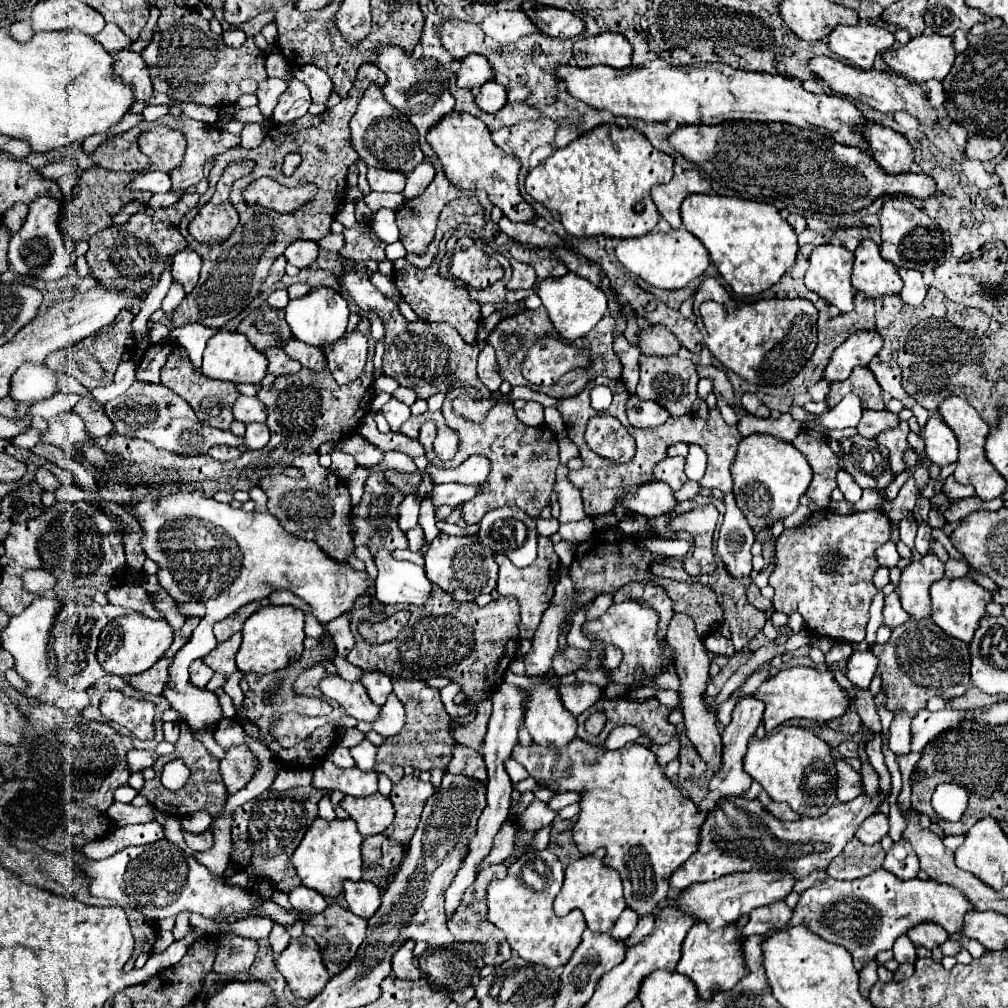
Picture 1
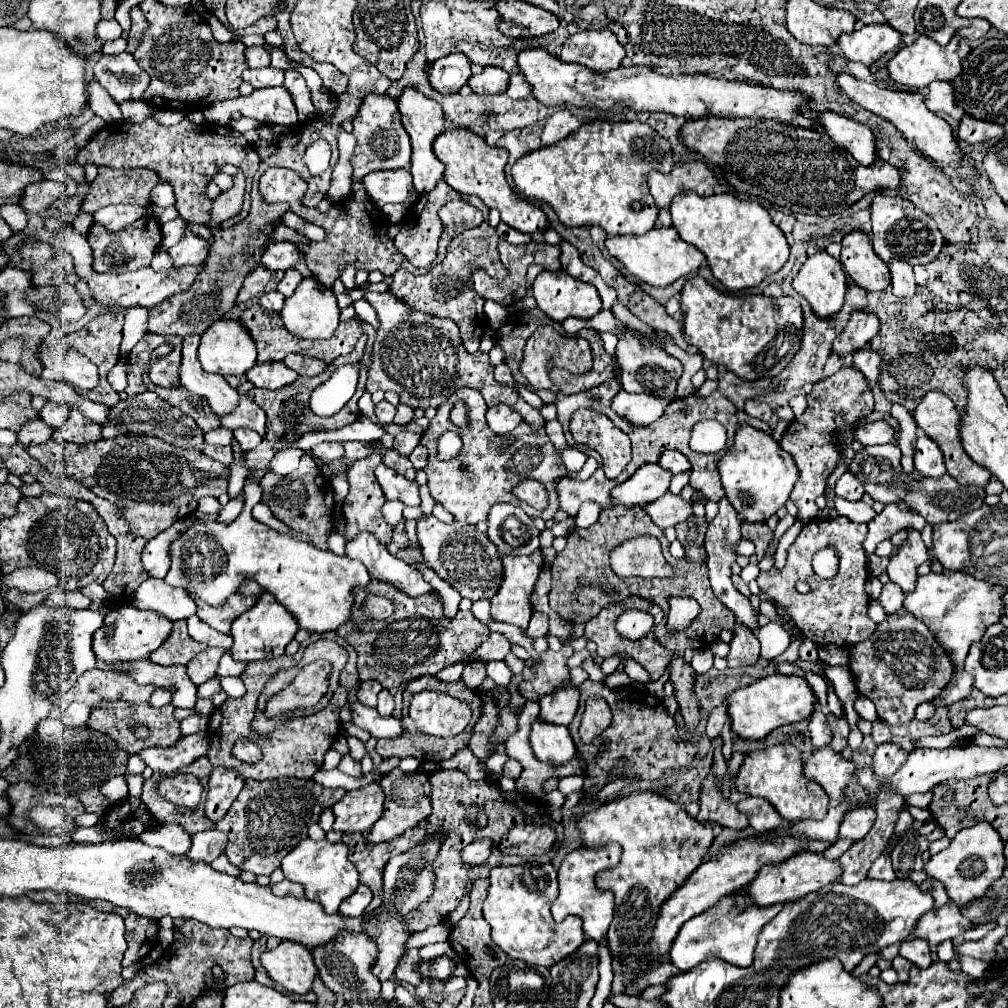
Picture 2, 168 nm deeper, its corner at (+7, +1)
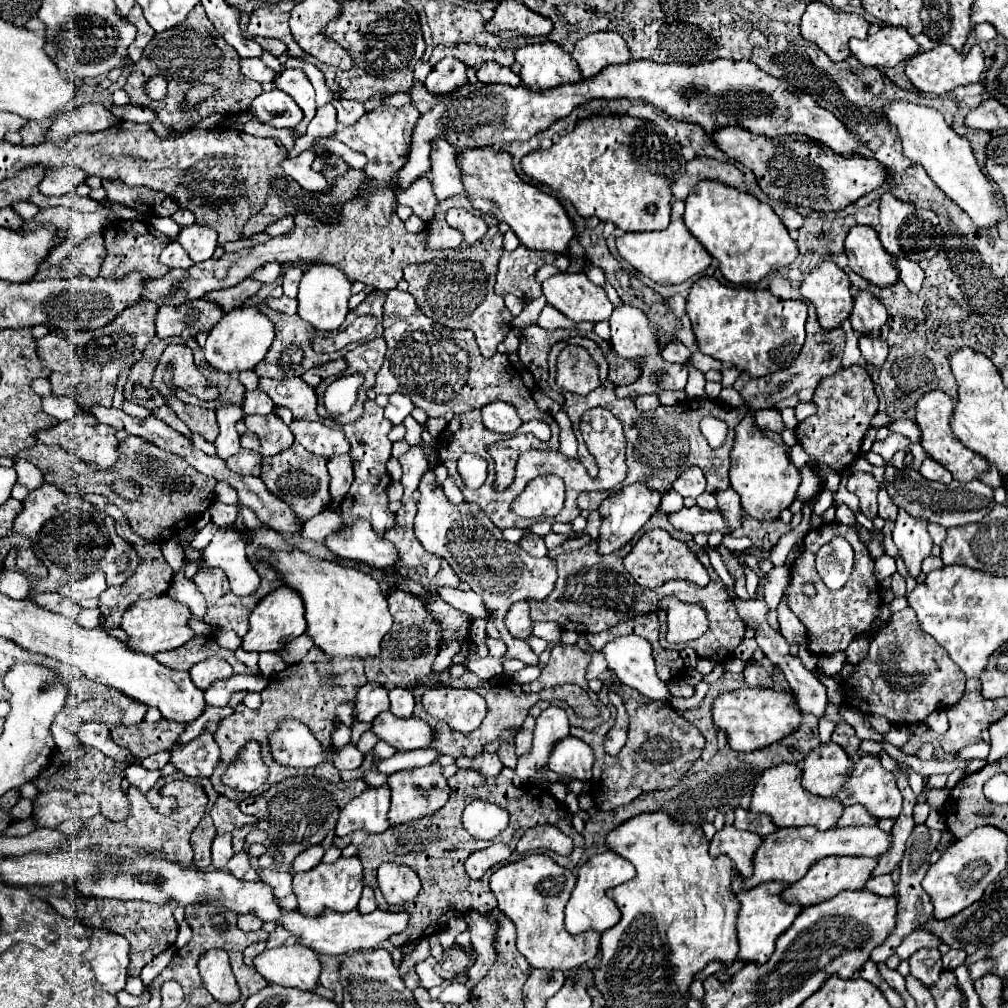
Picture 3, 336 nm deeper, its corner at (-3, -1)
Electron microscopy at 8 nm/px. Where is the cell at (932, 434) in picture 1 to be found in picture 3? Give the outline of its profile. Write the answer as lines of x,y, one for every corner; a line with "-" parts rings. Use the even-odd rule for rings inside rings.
925,458
919,472
927,478
927,480
937,480
943,484
949,484
953,480
953,476
949,474
949,470
945,470
945,466
941,466
939,462
933,462
933,458

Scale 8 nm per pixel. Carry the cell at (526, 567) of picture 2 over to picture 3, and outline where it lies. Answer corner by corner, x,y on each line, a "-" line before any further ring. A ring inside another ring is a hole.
521,600
513,604
505,616
505,626
511,632
511,636
527,640
533,632
533,620
529,616
529,600

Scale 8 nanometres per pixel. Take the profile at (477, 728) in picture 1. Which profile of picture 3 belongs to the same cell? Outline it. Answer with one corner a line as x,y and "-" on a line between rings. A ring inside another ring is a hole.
501,742
501,746
499,746
499,750
497,750
497,756
501,758
501,762
503,762
503,766
507,766
507,768
515,768
515,764
517,764
517,756
515,756
515,746
513,744
509,744
509,742

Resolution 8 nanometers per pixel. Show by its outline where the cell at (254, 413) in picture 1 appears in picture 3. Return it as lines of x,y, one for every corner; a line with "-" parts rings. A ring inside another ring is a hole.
275,414
245,416
245,424
247,424
249,432
255,432
259,436
259,440
261,440
259,454
263,454
263,456
279,454
281,450
285,450
293,444
291,430

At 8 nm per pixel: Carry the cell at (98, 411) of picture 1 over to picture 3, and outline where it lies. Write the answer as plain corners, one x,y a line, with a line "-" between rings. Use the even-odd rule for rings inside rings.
79,410
69,422
61,422
49,430
43,430
37,434
37,440
43,444
57,444
65,448
69,454
85,460
87,464
95,464
97,468
109,468
117,460
117,438
115,428
105,426
93,418
93,414

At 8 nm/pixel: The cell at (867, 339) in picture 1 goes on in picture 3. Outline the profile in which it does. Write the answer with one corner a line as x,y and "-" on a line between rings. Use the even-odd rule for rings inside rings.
859,292
855,296
855,306
851,312
851,324
853,330
863,334
879,334
883,324
887,322
887,310
885,306
869,292

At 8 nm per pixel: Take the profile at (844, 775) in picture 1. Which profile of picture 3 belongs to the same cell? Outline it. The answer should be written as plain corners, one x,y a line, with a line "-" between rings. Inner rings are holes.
835,742
819,744
805,756
803,764
803,786
817,796
837,798
845,778
853,770
853,760

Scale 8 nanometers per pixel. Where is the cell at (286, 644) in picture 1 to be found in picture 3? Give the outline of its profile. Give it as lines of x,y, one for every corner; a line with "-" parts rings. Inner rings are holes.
281,586
273,592
269,592
251,612
249,616
249,632
243,638
241,648
247,652
265,652
265,650
283,650
291,640
299,638
301,634
305,634
307,630
307,622
305,622
305,610
303,610
303,602
297,596
297,592
293,592
287,586

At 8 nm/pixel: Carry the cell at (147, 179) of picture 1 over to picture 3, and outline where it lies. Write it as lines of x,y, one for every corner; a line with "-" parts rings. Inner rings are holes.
179,208
175,214
171,214
171,218
173,218
179,226
191,226
191,224
195,222
193,212
189,212
189,210
185,210
185,208

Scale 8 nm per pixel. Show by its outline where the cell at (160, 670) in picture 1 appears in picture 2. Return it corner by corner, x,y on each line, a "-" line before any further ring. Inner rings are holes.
93,668
89,672
83,672
83,676
77,678
77,682
67,690
67,694
61,698
59,708
63,710
71,702
83,702
89,708
99,708
113,700
125,700
129,704
143,704
153,694
153,688
135,684
133,680
127,680
127,676
115,676
115,672
103,672
99,668

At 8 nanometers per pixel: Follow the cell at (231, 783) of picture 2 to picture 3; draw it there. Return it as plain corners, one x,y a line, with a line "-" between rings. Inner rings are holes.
223,794
213,804
211,818
215,822
217,834
225,834
225,832
231,832
235,828
241,828
241,826
253,822
251,816
243,816
243,812
239,810
239,802
235,802

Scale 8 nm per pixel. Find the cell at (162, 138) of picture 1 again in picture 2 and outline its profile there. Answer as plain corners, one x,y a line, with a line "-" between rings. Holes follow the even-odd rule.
99,168
97,178
89,184
83,210
93,214
107,204
137,204
149,206
149,192
157,186
157,174
147,168
137,170
113,170

